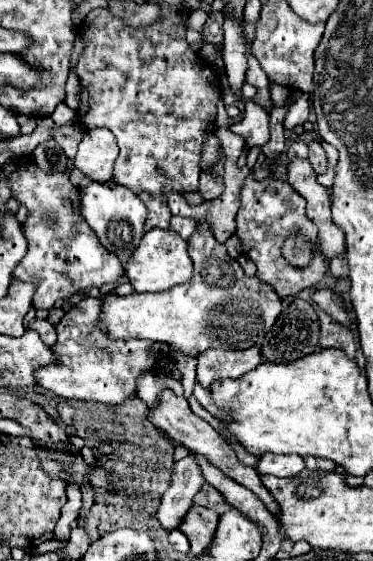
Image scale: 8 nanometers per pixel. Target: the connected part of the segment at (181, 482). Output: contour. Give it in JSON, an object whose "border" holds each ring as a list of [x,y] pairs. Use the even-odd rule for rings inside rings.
{"border":[[[186,455],[174,465],[172,485],[162,495],[162,503],[158,509],[160,523],[166,531],[180,527],[180,521],[184,521],[184,515],[192,507],[192,497],[200,491],[204,483],[206,481],[202,477],[196,455]]]}

